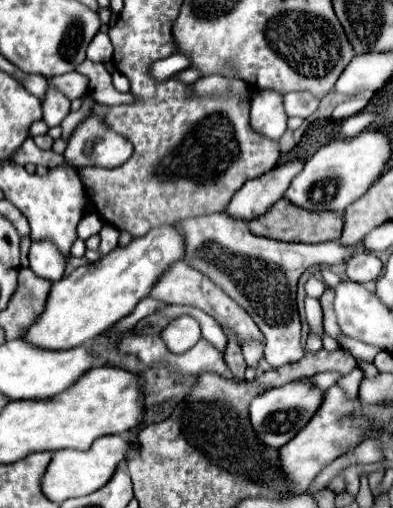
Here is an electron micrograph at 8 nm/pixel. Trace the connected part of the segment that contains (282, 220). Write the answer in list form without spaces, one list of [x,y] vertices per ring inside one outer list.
[[[280,199],[274,203],[264,215],[252,219],[248,223],[250,231],[254,235],[264,235],[276,241],[288,241],[288,243],[322,243],[322,241],[334,241],[342,233],[342,215],[336,211],[320,211],[320,213],[310,213],[306,209],[290,205],[286,199]]]

